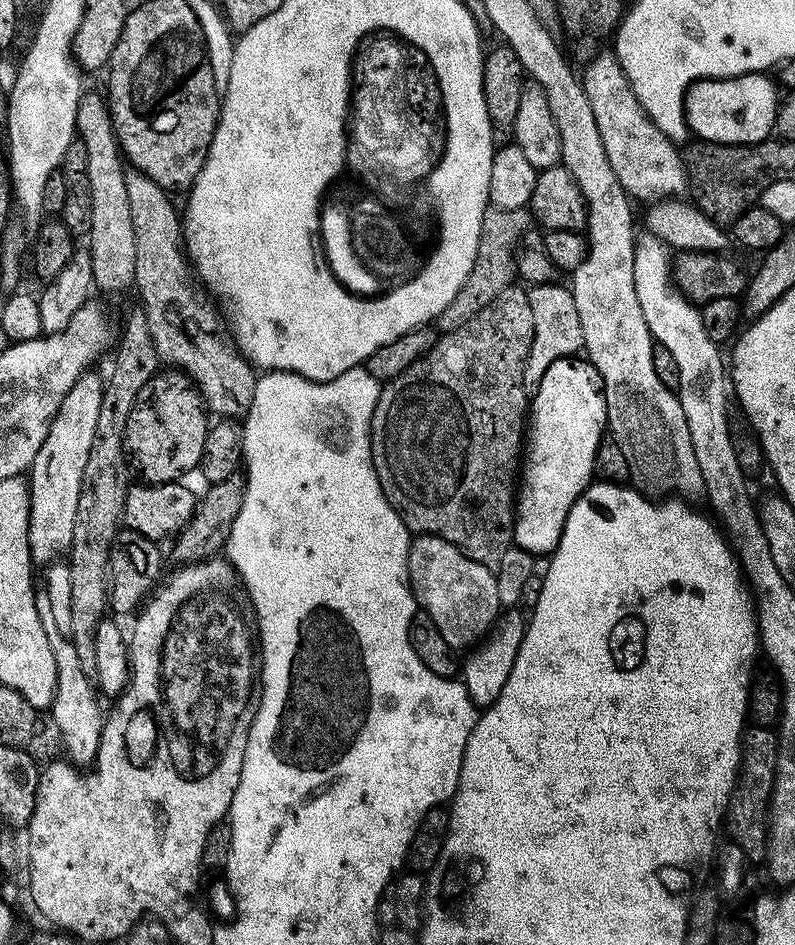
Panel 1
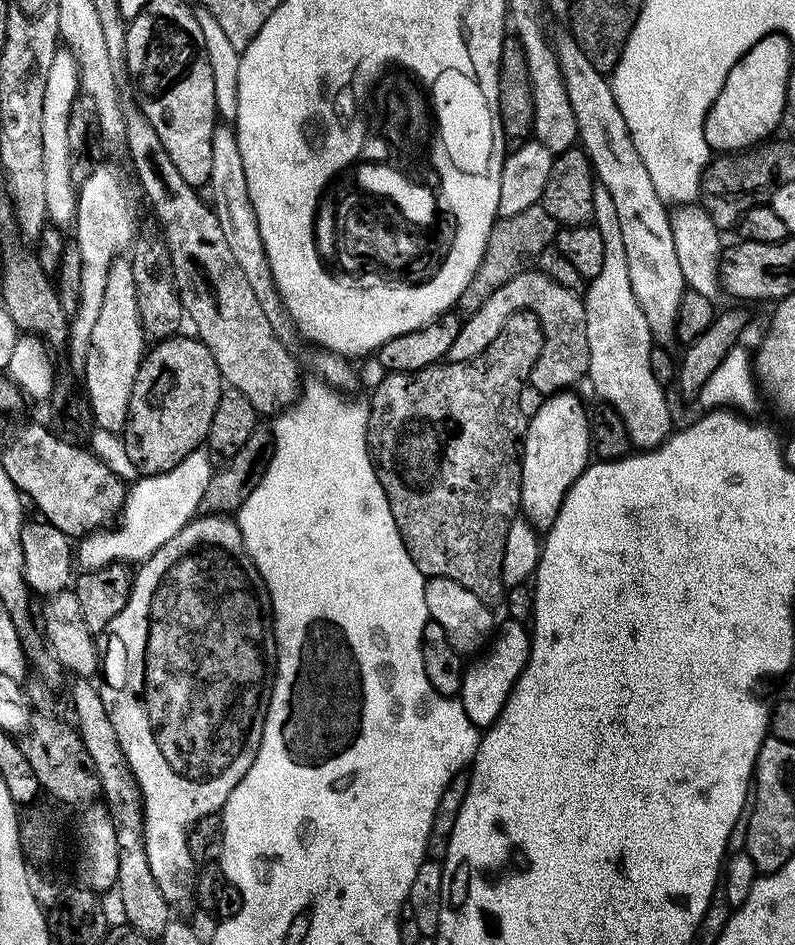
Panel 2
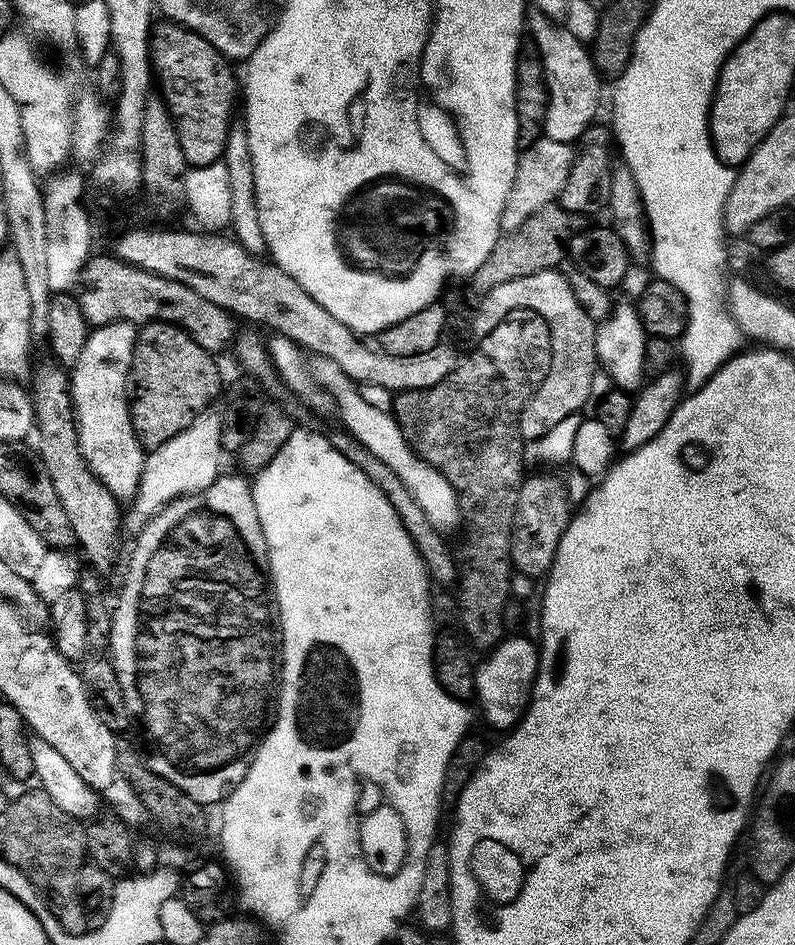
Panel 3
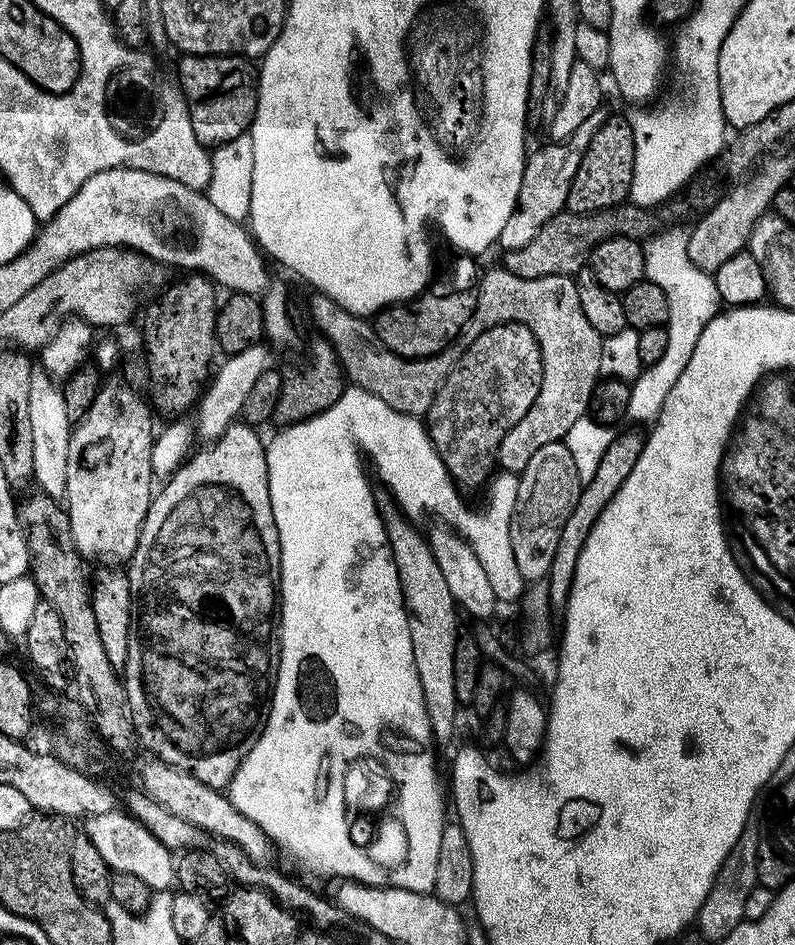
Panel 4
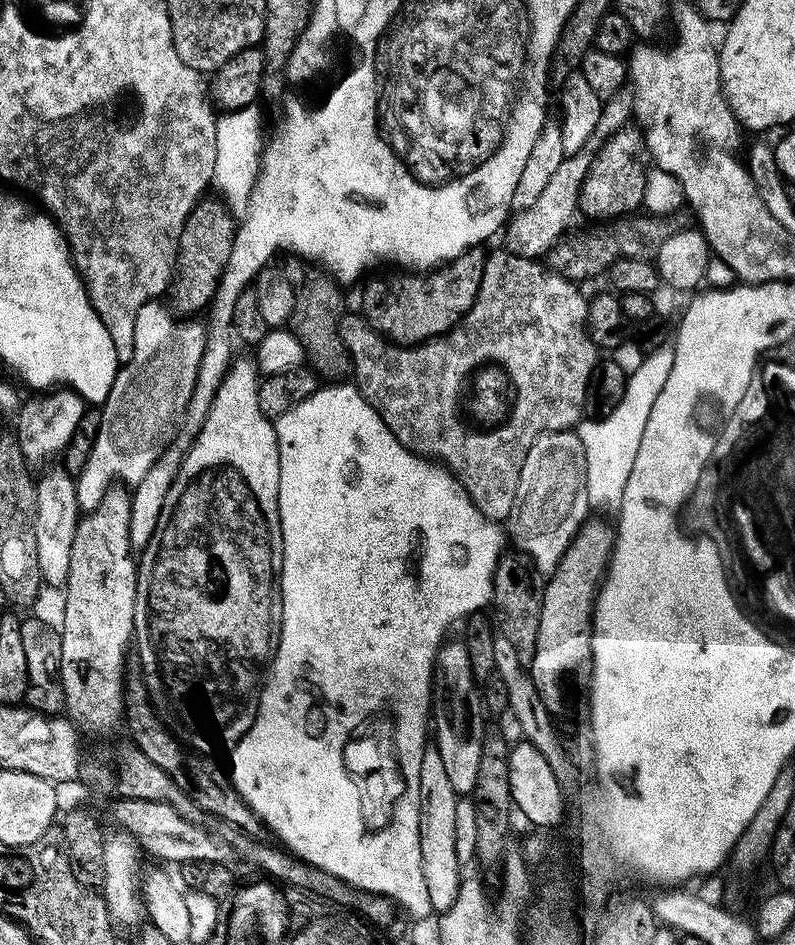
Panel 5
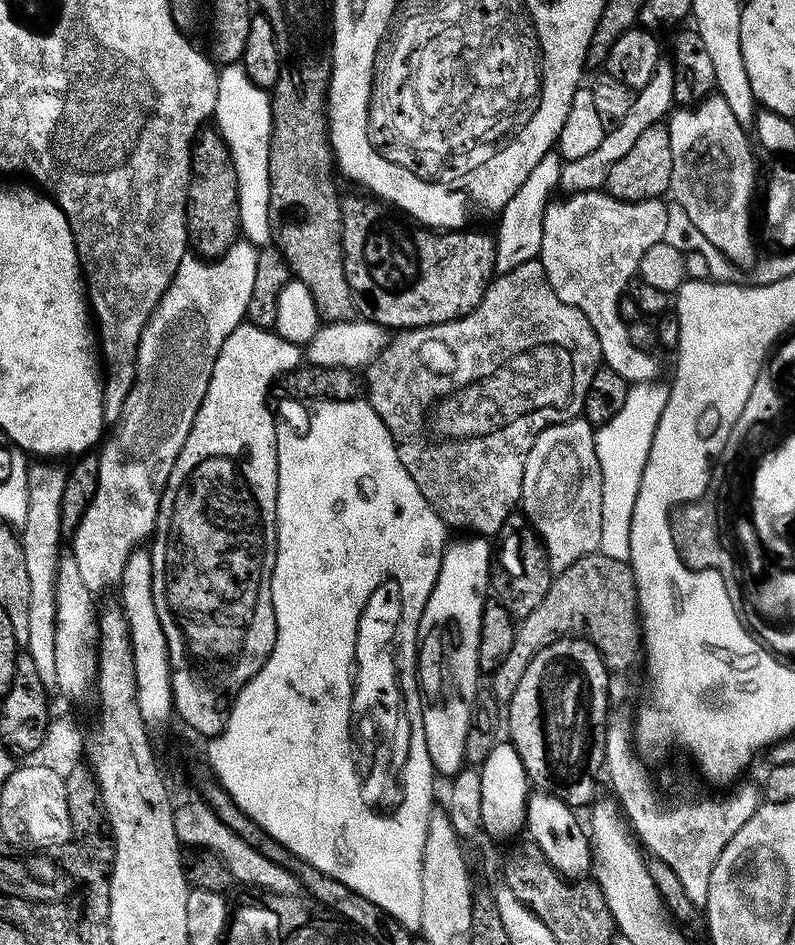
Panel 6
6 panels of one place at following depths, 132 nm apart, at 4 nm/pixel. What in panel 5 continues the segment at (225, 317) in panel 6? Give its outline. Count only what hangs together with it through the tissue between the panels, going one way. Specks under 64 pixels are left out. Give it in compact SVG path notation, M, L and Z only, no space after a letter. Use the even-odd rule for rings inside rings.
M154 299L138 310L138 318L134 318L134 350L130 358L117 368L114 386L110 386L110 394L99 409L100 424L95 425L96 437L92 440L90 458L82 474L75 477L77 506L81 513L92 512L114 482L135 486L139 480L146 478L146 470L150 470L165 448L175 441L184 419L184 411L194 394L202 350L206 350L208 334L205 325L199 324L196 318L181 318L167 303L160 303L164 302Z

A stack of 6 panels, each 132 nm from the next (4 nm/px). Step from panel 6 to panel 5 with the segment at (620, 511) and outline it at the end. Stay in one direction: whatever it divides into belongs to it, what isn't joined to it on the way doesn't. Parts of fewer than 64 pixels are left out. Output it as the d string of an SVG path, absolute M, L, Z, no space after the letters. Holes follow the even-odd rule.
M666 343L664 345L658 346L657 348L651 349L651 351L649 351L647 354L649 356L646 357L645 360L642 361L641 364L638 365L636 369L634 370L631 369L631 371L628 372L628 381L626 382L626 394L622 394L622 402L618 402L618 406L614 406L614 410L611 412L611 414L608 416L602 417L601 420L589 420L587 418L584 418L584 419L581 419L578 425L578 435L579 435L580 441L582 442L582 450L584 451L584 457L586 458L586 494L588 495L588 506L589 506L589 509L592 509L592 510L596 510L596 508L598 508L600 511L602 511L599 513L602 513L602 514L608 514L604 512L612 512L612 514L619 513L620 503L622 502L622 494L626 490L626 478L630 478L630 470L634 470L634 458L638 458L638 446L642 442L642 430L646 430L646 418L650 418L650 410L654 407L654 402L657 401L658 394L662 394L662 386L666 386L666 378L670 378L670 370L674 366L674 347L671 343Z

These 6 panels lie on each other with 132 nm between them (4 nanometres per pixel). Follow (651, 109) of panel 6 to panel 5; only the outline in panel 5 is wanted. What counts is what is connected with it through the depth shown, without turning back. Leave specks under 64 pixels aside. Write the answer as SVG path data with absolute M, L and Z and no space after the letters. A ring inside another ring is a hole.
M619 92L604 101L604 109L598 118L598 126L594 128L594 134L590 134L590 138L586 140L586 146L582 146L582 150L578 150L578 154L564 157L562 166L558 166L558 170L554 170L553 177L546 184L546 190L542 190L542 194L538 196L538 202L534 202L534 206L517 211L507 221L507 251L531 260L547 257L549 250L567 233L564 231L567 230L572 215L577 215L579 191L582 190L583 180L586 178L595 156L602 150L603 144L615 132L619 132L624 125L627 125L633 116L634 100L631 95Z

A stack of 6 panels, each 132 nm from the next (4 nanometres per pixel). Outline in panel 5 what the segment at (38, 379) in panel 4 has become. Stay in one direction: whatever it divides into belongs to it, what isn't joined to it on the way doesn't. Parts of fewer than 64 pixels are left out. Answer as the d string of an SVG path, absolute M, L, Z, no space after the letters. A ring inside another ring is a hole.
M56 467L35 483L35 522L38 564L40 564L43 583L49 587L62 588L67 584L70 570L70 551L77 533L80 511L77 506L75 479L63 467Z

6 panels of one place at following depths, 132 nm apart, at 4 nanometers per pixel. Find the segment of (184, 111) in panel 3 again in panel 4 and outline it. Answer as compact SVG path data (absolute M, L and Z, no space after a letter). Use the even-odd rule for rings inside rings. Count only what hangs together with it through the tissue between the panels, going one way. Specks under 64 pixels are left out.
M181 55L178 88L190 105L190 118L198 142L219 146L245 135L256 117L258 68L242 56Z

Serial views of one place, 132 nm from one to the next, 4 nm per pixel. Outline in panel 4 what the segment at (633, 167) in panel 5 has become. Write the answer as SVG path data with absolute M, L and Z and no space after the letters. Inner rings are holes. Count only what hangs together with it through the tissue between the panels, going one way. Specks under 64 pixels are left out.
M626 116L607 117L603 126L596 129L572 183L573 195L586 197L587 211L610 210L623 205L629 199L635 153L636 139L633 138L631 121Z

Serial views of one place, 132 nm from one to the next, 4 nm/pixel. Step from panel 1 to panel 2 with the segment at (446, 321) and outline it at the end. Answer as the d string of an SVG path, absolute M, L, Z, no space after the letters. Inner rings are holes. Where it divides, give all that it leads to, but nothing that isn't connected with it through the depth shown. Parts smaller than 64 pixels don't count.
M543 203L522 210L522 214L497 219L488 235L482 262L478 262L478 270L474 270L474 278L470 278L466 290L462 290L458 301L459 311L465 317L467 317L466 315L475 317L480 311L482 302L486 302L486 298L490 298L490 294L494 294L494 290L498 290L506 282L510 282L510 278L525 271L531 265L528 263L531 260L533 263L539 257L540 251L555 241L557 231L556 219L547 212Z

